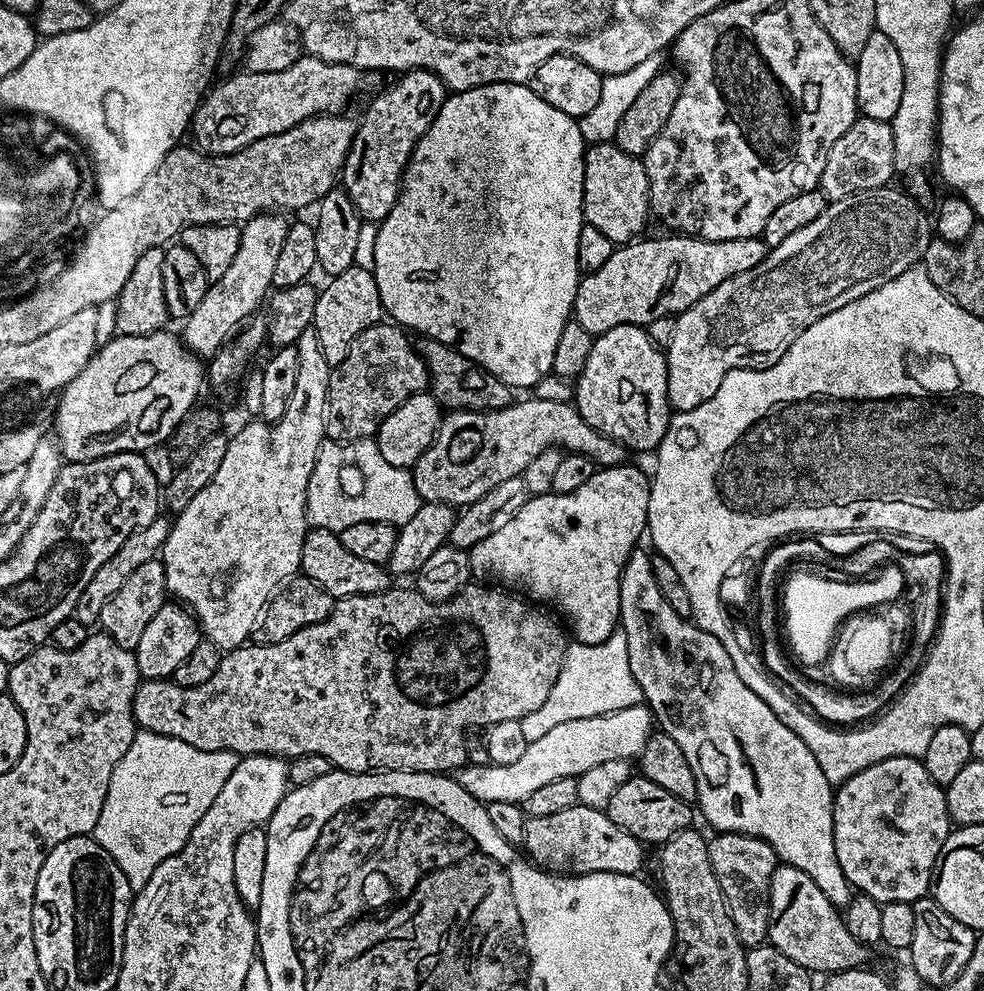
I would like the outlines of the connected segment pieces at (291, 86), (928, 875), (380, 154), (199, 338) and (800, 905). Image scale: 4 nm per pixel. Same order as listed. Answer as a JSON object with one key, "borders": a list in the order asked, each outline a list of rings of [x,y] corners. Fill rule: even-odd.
{"borders":[[[[307,54],[301,55],[294,66],[286,66],[286,70],[240,72],[207,89],[192,115],[190,136],[196,139],[194,144],[199,151],[210,156],[229,156],[258,142],[258,138],[282,134],[311,116],[343,113],[363,88],[377,87],[376,76],[372,70],[326,62]]],[[[895,756],[894,758],[886,758],[882,762],[874,762],[874,766],[866,766],[866,770],[858,770],[858,774],[846,778],[846,782],[835,789],[832,798],[832,813],[834,814],[834,854],[838,854],[838,863],[842,868],[842,874],[859,895],[869,896],[881,906],[890,902],[906,902],[912,905],[916,900],[929,895],[936,859],[946,842],[946,838],[954,831],[954,825],[946,806],[944,788],[936,784],[934,778],[930,778],[930,774],[926,774],[923,759],[914,756]]],[[[410,68],[399,73],[395,79],[385,92],[375,93],[377,96],[373,98],[372,105],[365,110],[364,117],[359,117],[354,142],[344,159],[344,193],[365,221],[382,221],[390,210],[394,210],[394,202],[404,178],[404,167],[412,157],[414,146],[422,134],[426,134],[450,95],[449,89],[444,87],[436,73],[428,72],[425,68]]],[[[273,210],[259,212],[254,218],[244,221],[240,228],[238,254],[234,254],[234,262],[230,262],[222,278],[209,283],[206,298],[202,298],[202,302],[198,302],[197,308],[183,321],[182,340],[189,352],[200,358],[213,357],[235,333],[238,321],[261,307],[272,288],[282,242],[286,242],[290,220],[284,216],[287,215]]],[[[785,863],[777,866],[770,878],[767,943],[786,954],[786,958],[794,958],[798,966],[807,968],[813,974],[831,974],[869,963],[869,945],[858,942],[858,938],[846,930],[841,909],[836,908],[822,890],[818,890],[810,874],[802,874],[802,870]]]]}

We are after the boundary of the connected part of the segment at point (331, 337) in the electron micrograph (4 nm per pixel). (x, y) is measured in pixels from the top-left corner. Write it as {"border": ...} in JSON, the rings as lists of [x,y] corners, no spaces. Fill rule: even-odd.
{"border":[[[354,266],[331,277],[327,281],[328,285],[319,289],[316,297],[311,331],[315,332],[318,346],[330,366],[342,362],[342,358],[346,358],[350,342],[354,342],[354,338],[358,338],[362,330],[381,323],[385,315],[373,269],[368,266],[360,267]]]}

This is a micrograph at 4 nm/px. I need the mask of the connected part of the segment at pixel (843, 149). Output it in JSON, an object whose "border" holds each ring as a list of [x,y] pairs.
{"border":[[[860,116],[850,126],[850,130],[846,130],[846,134],[842,134],[842,138],[830,146],[830,154],[826,154],[826,170],[822,170],[818,187],[829,201],[841,200],[859,192],[885,187],[895,172],[891,123]]]}

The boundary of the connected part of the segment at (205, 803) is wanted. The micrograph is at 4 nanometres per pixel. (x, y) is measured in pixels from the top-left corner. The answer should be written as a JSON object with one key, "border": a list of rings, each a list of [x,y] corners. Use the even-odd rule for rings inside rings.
{"border":[[[137,731],[134,742],[130,750],[114,766],[114,774],[110,778],[110,790],[106,794],[106,802],[102,806],[102,814],[98,814],[96,831],[94,838],[114,858],[118,870],[126,874],[126,882],[130,882],[133,890],[139,890],[150,882],[150,874],[166,862],[190,838],[190,830],[198,826],[198,818],[210,810],[210,805],[214,803],[214,798],[218,798],[226,778],[234,774],[234,766],[238,766],[241,757],[234,752],[218,750],[217,752],[207,752],[198,750],[186,742],[182,742],[173,736],[159,736],[153,732]]]}

